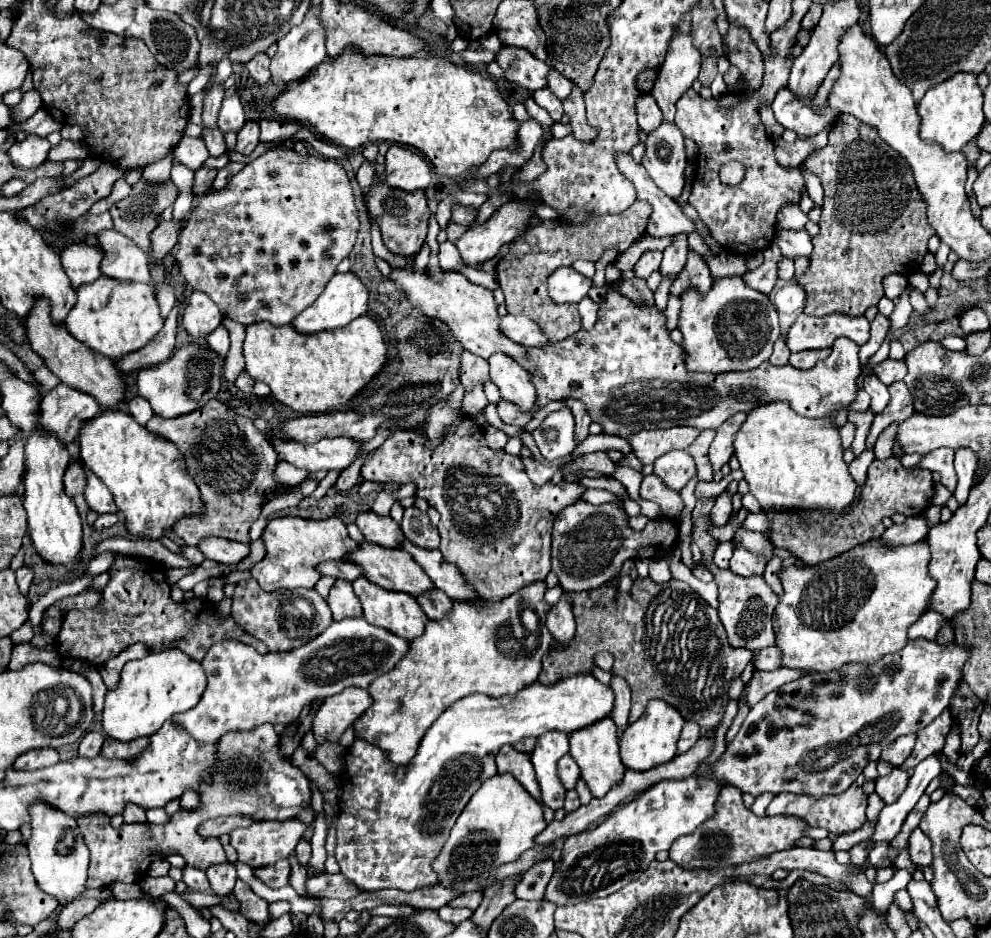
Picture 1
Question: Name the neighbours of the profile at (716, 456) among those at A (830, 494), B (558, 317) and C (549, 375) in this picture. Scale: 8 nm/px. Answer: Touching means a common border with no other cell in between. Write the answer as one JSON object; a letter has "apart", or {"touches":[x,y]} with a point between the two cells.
{"A":{"touches":[736,433]},"B":"apart","C":{"touches":[729,417]}}

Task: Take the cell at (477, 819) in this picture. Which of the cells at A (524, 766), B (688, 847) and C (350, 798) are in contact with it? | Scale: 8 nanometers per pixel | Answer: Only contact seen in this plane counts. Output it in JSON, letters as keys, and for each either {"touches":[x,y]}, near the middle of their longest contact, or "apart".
{"A":{"touches":[528,792]},"B":"apart","C":{"touches":[453,826]}}

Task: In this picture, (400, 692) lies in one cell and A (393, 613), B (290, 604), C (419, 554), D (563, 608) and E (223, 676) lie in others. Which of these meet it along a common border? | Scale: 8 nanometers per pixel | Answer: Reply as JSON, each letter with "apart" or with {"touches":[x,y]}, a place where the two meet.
{"A":{"touches":[422,633]},"B":"apart","C":{"touches":[465,599]},"D":{"touches":[547,626]},"E":{"touches":[393,668]}}

